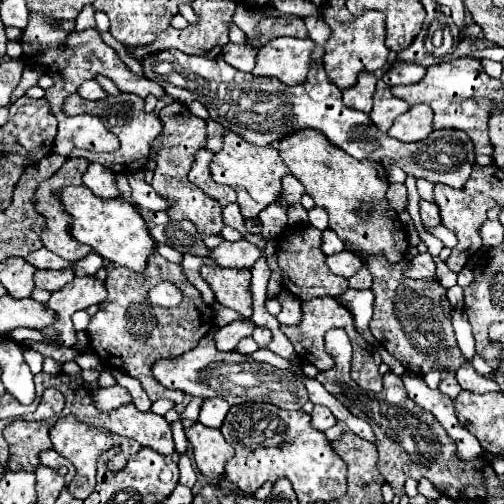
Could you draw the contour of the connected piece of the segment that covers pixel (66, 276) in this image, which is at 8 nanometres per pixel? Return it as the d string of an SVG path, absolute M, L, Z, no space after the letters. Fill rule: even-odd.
M38 270L34 276L34 282L36 282L36 288L56 292L64 288L72 278L74 278L72 270Z

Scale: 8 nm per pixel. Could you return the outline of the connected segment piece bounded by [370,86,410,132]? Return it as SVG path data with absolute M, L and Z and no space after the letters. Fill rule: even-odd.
M380 86L376 92L374 92L374 108L370 112L370 118L372 122L378 126L380 132L388 132L392 122L402 116L404 112L408 112L408 104L404 100L398 100L392 96L390 88L388 86Z

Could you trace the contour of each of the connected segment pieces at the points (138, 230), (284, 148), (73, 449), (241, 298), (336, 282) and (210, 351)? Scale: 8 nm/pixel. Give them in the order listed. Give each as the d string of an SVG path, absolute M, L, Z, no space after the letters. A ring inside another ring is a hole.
M68 186L60 190L60 198L66 206L66 212L72 214L72 236L80 240L82 244L88 244L100 254L104 260L116 262L120 266L126 266L132 272L142 274L148 266L148 258L156 252L156 242L150 236L148 222L140 216L138 208L124 200L124 198L112 198L104 200L96 196L86 186Z
M302 128L292 134L286 134L278 142L278 152L288 170L304 184L308 196L316 206L324 208L330 218L330 228L344 242L346 250L362 254L384 254L388 262L400 262L406 256L408 240L402 222L386 206L384 196L388 188L388 178L382 164L372 160L356 160L348 156L342 148L334 146L322 132L312 128ZM360 202L376 204L376 212L368 222L362 222L352 214Z
M74 416L60 418L50 428L50 440L52 440L54 450L60 456L68 458L74 464L74 468L76 468L76 476L68 484L68 492L74 498L78 498L78 500L86 500L92 494L92 490L96 486L96 462L98 462L102 452L106 452L108 448L114 448L114 446L120 446L124 454L136 454L140 450L140 444L136 444L136 440L130 440L130 438L124 438L124 436L116 436L116 434L106 434L104 430L98 430L98 428L86 428L84 424L76 422Z
M202 266L202 278L212 286L214 298L238 312L244 318L252 316L252 292L250 292L250 270L248 268L218 268Z
M298 226L294 230L290 230L288 234L282 234L276 238L280 252L278 252L278 264L282 268L282 272L288 276L288 284L284 286L288 292L292 292L298 300L312 300L318 296L340 296L342 292L348 290L348 280L344 276L336 276L328 266L326 266L326 254L320 250L322 244L322 232L314 226Z
M204 336L204 340L200 340L192 352L186 352L178 358L156 360L152 366L152 376L170 390L182 390L202 400L222 396L230 404L268 402L284 410L300 410L308 402L308 392L296 376L270 364L254 362L238 352L220 352L210 336Z

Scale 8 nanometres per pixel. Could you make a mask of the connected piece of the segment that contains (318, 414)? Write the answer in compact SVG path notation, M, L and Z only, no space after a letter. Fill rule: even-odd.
M314 406L310 416L312 416L312 426L320 432L324 432L336 424L336 418L332 416L332 412L326 406Z

